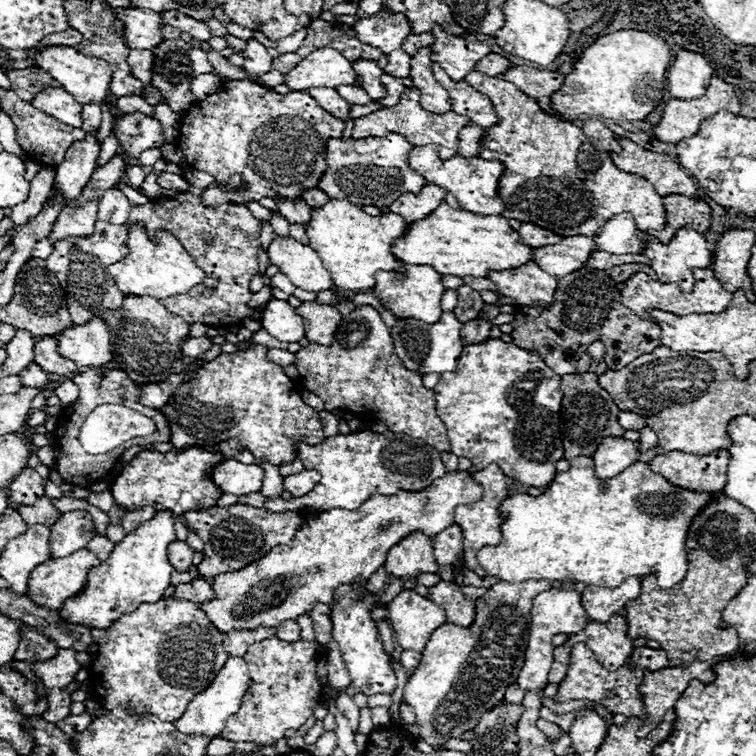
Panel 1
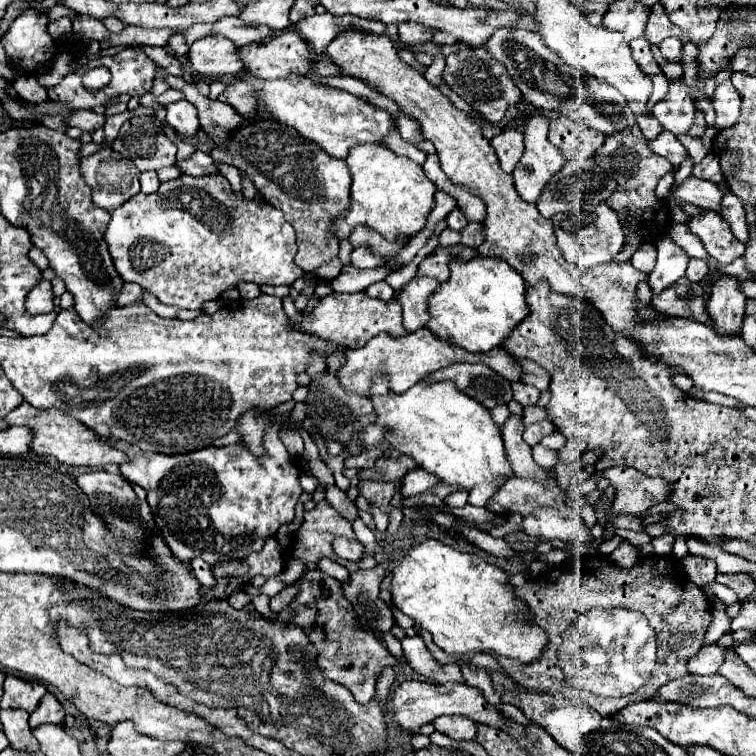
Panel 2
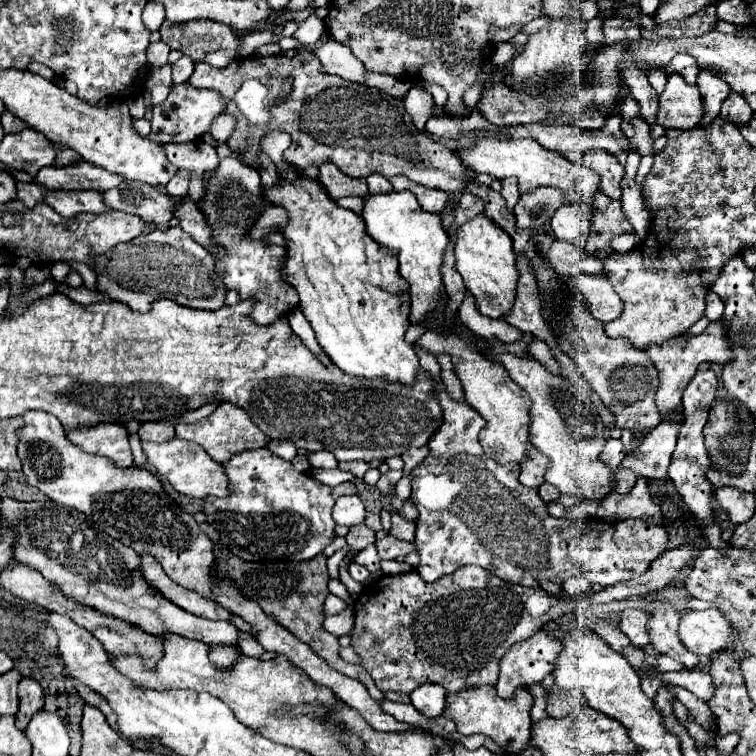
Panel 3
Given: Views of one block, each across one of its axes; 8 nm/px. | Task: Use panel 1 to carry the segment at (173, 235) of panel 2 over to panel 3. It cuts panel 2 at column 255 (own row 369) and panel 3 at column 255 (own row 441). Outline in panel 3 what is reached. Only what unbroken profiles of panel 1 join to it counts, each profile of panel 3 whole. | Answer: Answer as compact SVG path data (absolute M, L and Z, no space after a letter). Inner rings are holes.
M222 158L216 174L206 172L206 192L198 202L198 208L212 228L214 246L220 246L224 250L222 256L214 258L220 280L228 290L236 290L242 300L254 302L254 308L250 312L252 322L272 324L276 318L294 310L298 306L298 294L282 276L286 250L282 246L266 244L264 240L254 240L250 236L252 224L256 224L266 208L258 170L242 164L238 158Z

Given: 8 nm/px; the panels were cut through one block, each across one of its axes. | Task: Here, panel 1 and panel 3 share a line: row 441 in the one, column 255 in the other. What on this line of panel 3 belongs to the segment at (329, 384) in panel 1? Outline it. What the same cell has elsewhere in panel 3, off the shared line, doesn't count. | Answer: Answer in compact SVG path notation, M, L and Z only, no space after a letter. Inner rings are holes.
M222 402L208 418L204 420L198 420L198 422L176 422L174 424L174 430L176 430L176 436L182 438L182 440L190 440L190 442L196 442L200 444L206 454L220 464L226 464L230 460L232 454L236 452L242 452L242 450L254 450L254 448L264 448L270 438L252 422L250 414L244 412L244 408L232 404L232 402Z

